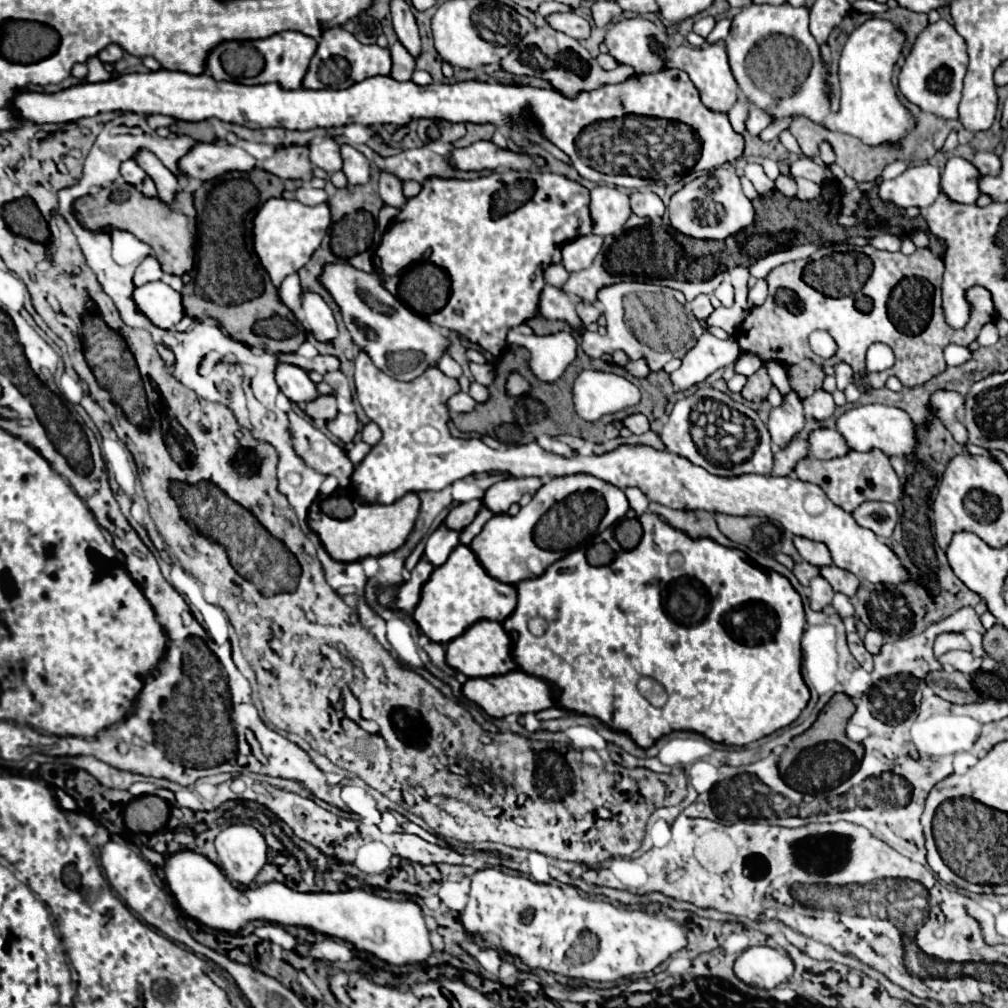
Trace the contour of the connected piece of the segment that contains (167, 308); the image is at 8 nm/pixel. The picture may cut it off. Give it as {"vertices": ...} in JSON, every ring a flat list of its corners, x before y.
{"vertices":[[153,281,137,287,135,303,139,303,139,309,157,327,163,327,163,329,173,329,185,317,181,293,177,293,163,281]]}

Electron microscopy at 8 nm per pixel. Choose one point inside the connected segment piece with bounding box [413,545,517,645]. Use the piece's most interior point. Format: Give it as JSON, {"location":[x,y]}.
{"location":[460,592]}

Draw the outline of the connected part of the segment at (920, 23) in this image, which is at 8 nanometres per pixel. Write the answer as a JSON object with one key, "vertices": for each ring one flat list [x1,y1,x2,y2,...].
{"vertices":[[905,7,887,9,885,13,879,13,875,17,889,19,895,25,895,29,905,35,905,47,903,47,903,53,901,53,903,57,905,57,905,53,909,53,909,49,915,43,919,31,923,31,927,27,927,17,919,17,917,13,913,13,913,11,905,9]]}

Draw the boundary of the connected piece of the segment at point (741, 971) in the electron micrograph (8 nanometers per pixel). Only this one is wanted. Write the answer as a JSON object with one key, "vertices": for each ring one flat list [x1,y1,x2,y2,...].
{"vertices":[[767,945,745,949,735,961,735,975,749,985,761,989,773,989,779,983,787,983,795,971,795,963,783,949]]}

